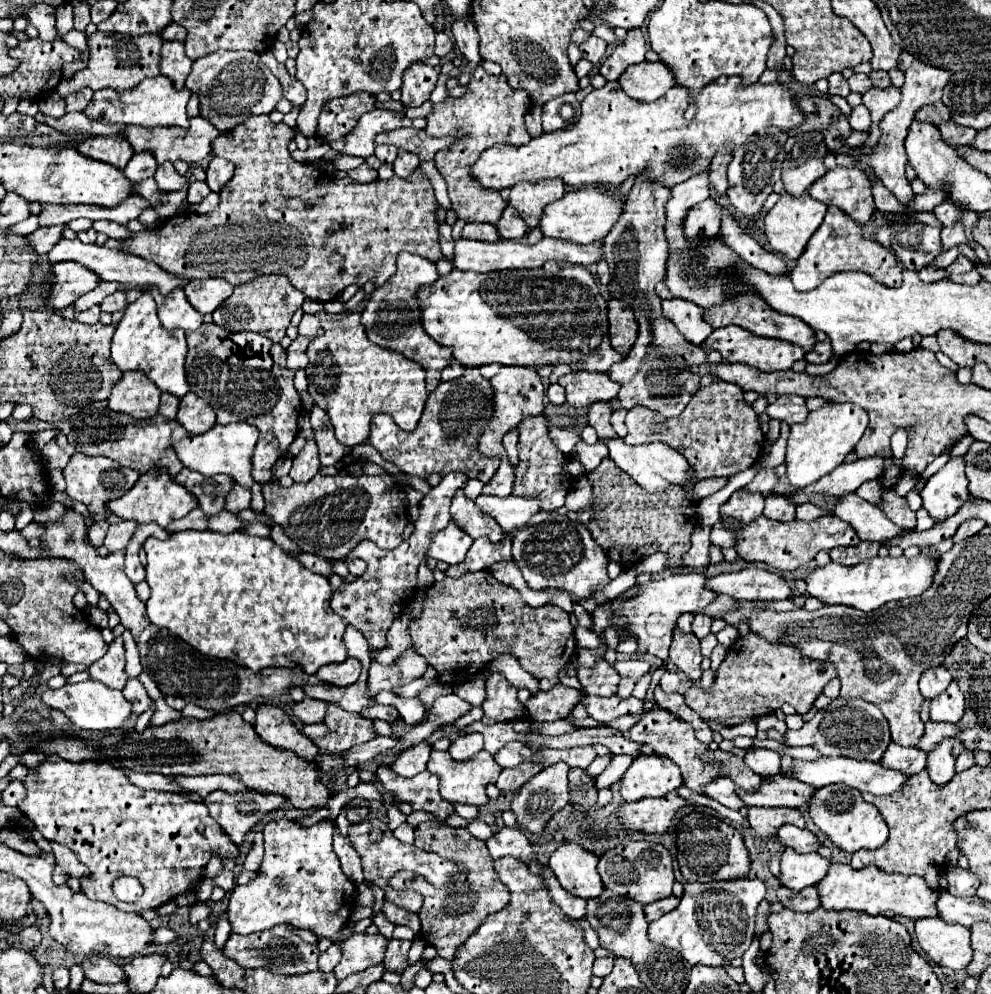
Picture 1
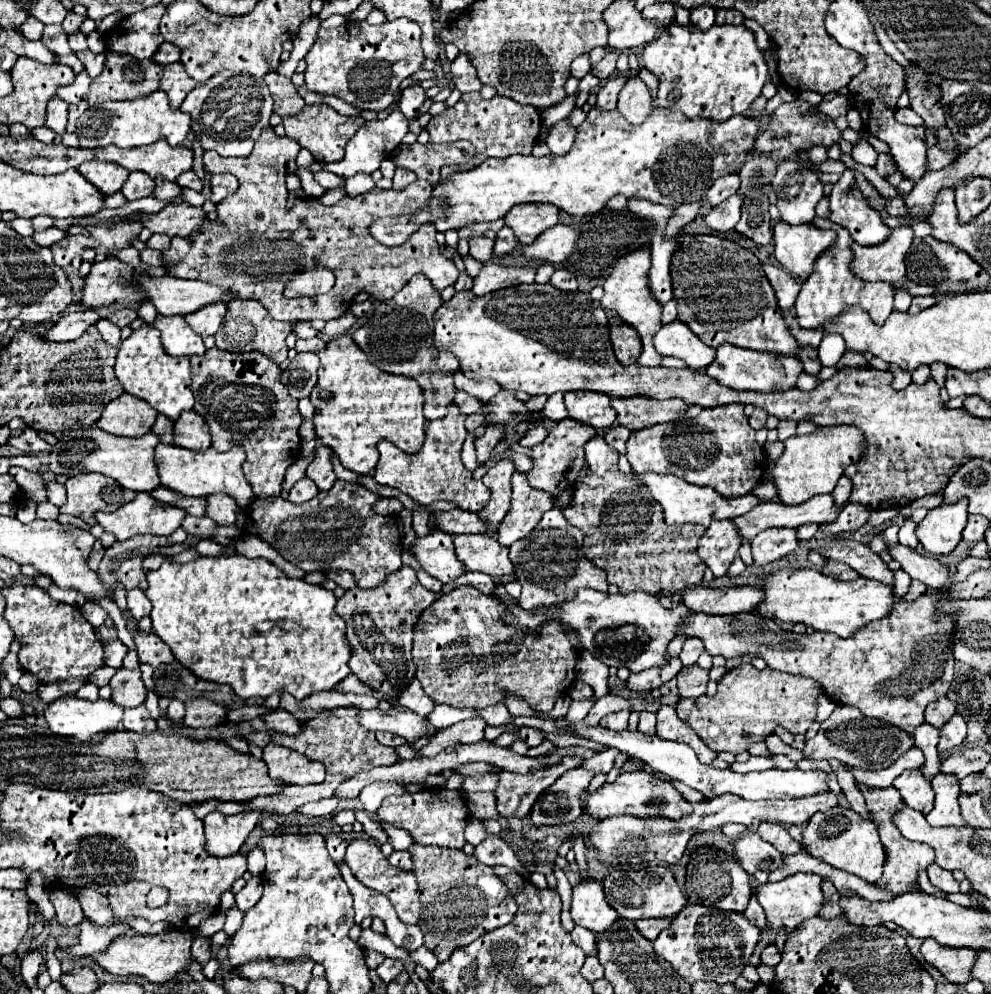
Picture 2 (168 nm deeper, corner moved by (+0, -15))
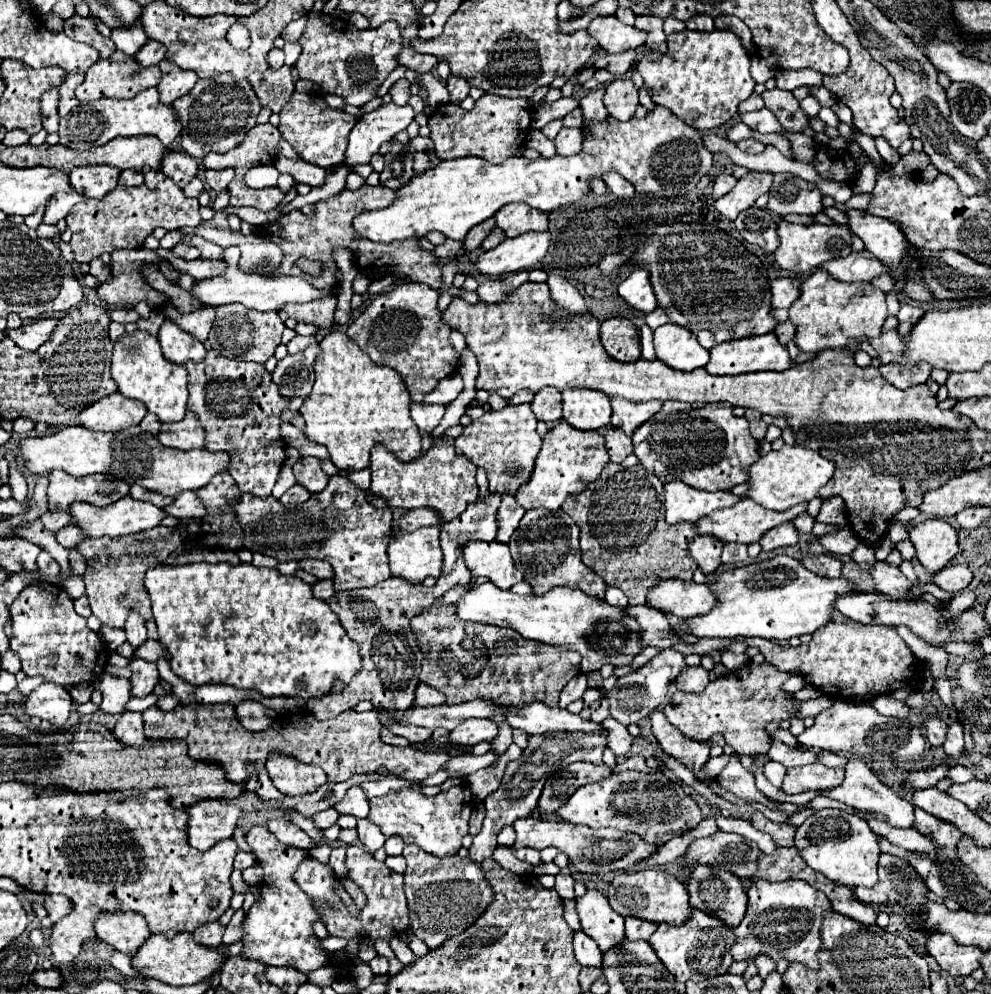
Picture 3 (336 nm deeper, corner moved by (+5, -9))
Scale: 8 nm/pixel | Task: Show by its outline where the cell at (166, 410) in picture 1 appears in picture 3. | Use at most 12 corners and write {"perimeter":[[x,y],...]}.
{"perimeter":[[147,413],[141,421],[141,429],[157,435],[161,421],[155,413]]}

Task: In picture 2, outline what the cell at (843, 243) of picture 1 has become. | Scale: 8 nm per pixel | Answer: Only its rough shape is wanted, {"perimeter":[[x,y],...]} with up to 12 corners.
{"perimeter":[[838,233],[802,283],[794,313],[802,329],[820,329],[850,305],[876,325],[892,313],[896,289],[850,271],[852,237]]}

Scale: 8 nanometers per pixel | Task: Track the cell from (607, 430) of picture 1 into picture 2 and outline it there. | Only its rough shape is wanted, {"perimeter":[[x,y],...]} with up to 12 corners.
{"perimeter":[[596,435],[564,509],[620,593],[700,585],[704,527],[668,525]]}

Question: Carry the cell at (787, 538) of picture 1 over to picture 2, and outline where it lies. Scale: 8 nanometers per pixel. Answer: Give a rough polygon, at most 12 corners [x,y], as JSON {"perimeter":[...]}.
{"perimeter":[[830,539],[826,559],[894,587],[888,565],[858,541]]}

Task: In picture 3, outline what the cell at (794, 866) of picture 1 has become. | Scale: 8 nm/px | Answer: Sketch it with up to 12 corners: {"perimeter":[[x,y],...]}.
{"perimeter":[[755,879],[733,959],[817,969],[829,899],[807,881]]}

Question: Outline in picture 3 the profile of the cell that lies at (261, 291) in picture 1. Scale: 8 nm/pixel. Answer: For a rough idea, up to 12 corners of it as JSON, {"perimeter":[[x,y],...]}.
{"perimeter":[[217,307],[211,347],[265,363],[285,325],[275,311]]}

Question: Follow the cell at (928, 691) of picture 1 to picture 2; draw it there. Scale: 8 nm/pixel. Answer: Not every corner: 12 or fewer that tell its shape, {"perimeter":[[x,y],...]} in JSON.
{"perimeter":[[942,697],[926,707],[924,721],[936,729],[954,715],[954,703]]}

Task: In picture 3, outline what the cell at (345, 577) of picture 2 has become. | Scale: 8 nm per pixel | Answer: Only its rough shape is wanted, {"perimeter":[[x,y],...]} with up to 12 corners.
{"perimeter":[[299,561],[299,567],[317,579],[333,579],[325,561]]}

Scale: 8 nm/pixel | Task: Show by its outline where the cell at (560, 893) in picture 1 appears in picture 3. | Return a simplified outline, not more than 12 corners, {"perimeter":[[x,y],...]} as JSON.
{"perimeter":[[583,931],[573,935],[575,959],[601,967],[601,949]]}

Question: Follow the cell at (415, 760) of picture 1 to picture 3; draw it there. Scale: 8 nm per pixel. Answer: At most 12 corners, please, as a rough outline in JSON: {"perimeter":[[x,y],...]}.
{"perimeter":[[351,787],[335,805],[339,813],[367,817],[369,799],[361,787]]}

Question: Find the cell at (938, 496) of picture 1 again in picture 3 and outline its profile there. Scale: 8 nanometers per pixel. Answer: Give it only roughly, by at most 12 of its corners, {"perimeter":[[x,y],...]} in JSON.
{"perimeter":[[943,519],[909,523],[909,541],[929,573],[957,553],[957,529]]}

